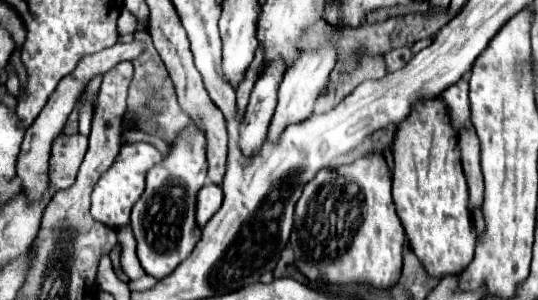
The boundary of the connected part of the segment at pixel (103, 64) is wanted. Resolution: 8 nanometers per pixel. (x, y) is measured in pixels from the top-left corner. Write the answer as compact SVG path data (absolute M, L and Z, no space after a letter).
M142 41L116 43L114 47L104 49L104 51L96 53L96 55L82 57L80 65L60 81L60 85L56 87L56 91L48 99L46 107L40 111L40 115L34 119L32 127L24 135L24 145L22 145L22 153L20 153L20 165L18 165L18 177L22 179L22 185L28 185L28 189L32 189L32 193L28 193L28 197L32 197L32 201L36 201L36 197L40 197L40 193L36 193L36 189L40 189L40 185L44 185L44 181L40 181L40 177L44 177L44 169L48 167L48 155L50 155L50 149L52 149L52 141L62 133L62 129L64 129L64 125L68 121L68 115L72 113L80 93L86 87L86 83L90 79L94 79L96 75L104 75L106 71L114 69L120 61L134 61L142 53L144 53L144 43Z

